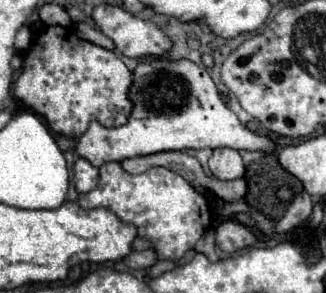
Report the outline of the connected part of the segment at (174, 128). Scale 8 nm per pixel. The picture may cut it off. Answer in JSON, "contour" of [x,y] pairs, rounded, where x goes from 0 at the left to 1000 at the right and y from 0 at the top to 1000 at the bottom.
{"contour":[[[503,195],[436,208],[411,235],[411,283],[399,297],[399,338],[405,338],[405,392],[387,427],[374,433],[313,433],[307,420],[276,420],[270,447],[245,468],[233,495],[233,529],[258,536],[294,570],[313,570],[337,549],[374,549],[393,536],[429,536],[429,529],[466,529],[497,515],[564,515],[564,509],[669,509],[669,502],[706,502],[724,515],[798,515],[816,529],[840,529],[847,488],[798,454],[779,454],[755,440],[736,406],[693,365],[681,345],[656,276],[644,270],[638,242],[626,229],[607,229],[601,215],[564,201],[564,208],[515,208]]]}

